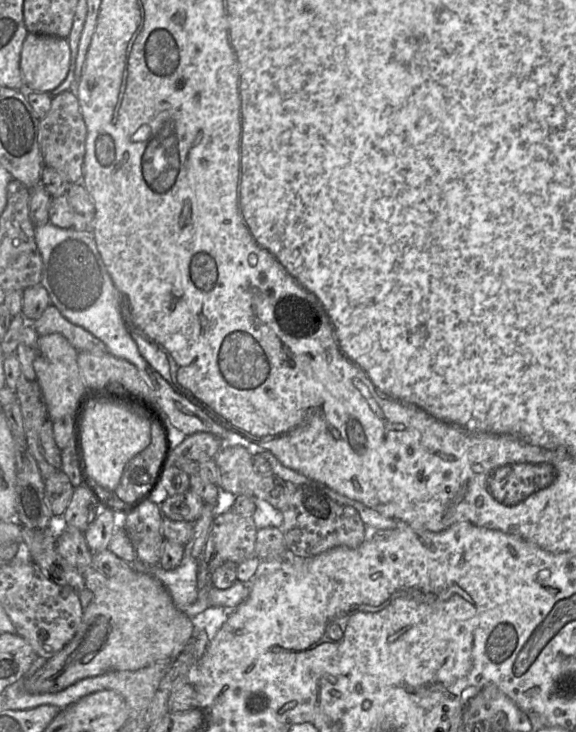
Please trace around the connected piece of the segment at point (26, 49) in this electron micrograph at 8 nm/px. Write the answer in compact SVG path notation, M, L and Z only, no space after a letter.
M28 32L20 57L26 91L51 93L66 79L70 58L67 38Z

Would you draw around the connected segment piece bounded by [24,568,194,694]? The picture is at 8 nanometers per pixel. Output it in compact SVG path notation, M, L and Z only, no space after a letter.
M132 568L123 570L117 576L107 578L105 585L93 593L73 638L26 679L25 690L30 694L55 693L84 678L112 671L135 671L161 659L174 659L190 642L193 629L192 619L175 607L169 592L158 580Z

